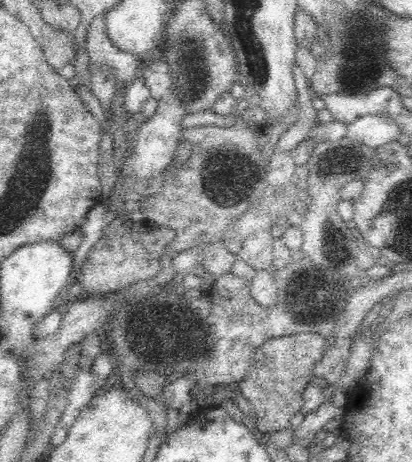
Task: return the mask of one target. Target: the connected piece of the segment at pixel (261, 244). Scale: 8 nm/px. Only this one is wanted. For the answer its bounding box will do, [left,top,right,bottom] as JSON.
[237,233,274,269]

